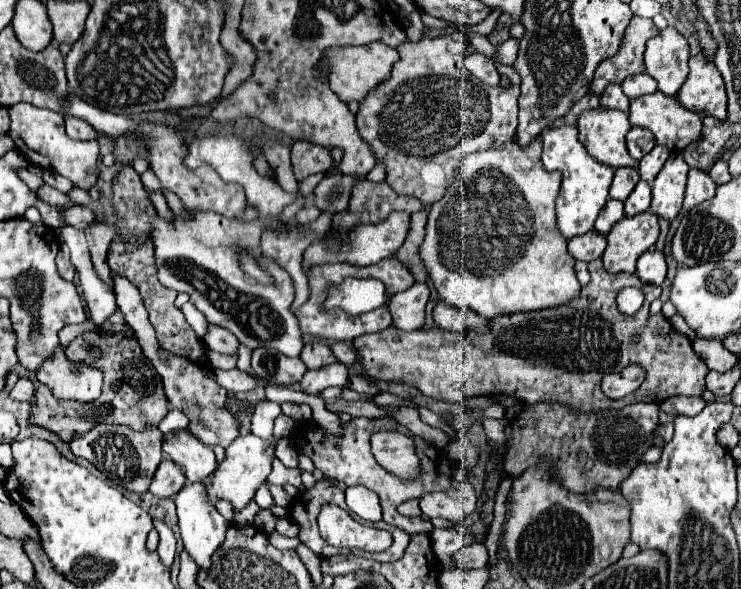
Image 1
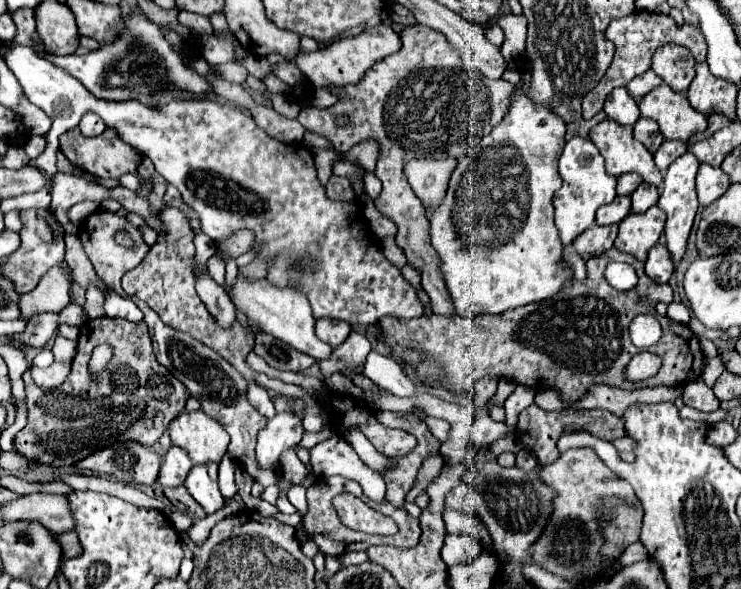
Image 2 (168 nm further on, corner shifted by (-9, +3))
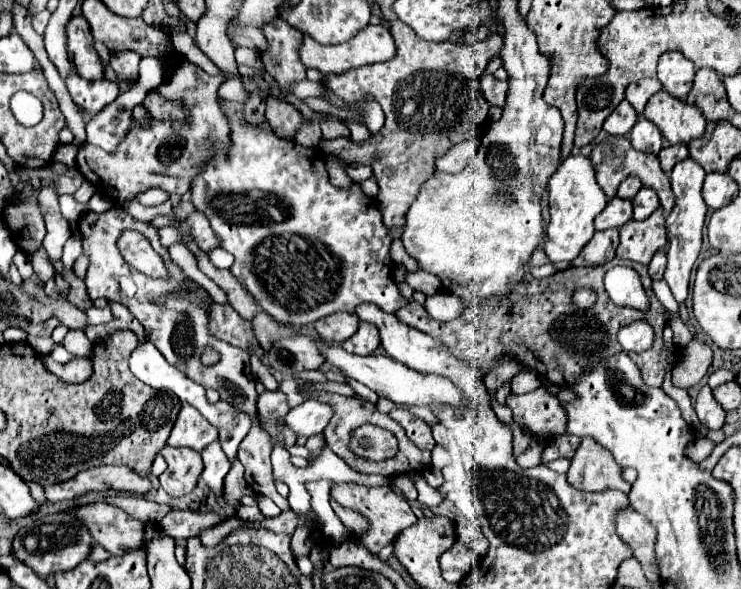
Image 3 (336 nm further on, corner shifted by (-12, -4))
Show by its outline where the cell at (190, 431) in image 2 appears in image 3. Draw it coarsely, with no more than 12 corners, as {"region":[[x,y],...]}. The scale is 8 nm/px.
{"region":[[182,403],[168,437],[172,447],[202,451],[216,427]]}

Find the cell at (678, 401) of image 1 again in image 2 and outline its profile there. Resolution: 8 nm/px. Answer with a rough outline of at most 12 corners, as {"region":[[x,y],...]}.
{"region":[[703,380],[685,384],[681,398],[701,412],[719,408]]}

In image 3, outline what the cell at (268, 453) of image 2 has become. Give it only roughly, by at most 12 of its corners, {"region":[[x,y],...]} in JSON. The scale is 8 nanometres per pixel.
{"region":[[308,399],[284,421],[296,435],[324,431],[332,405]]}

